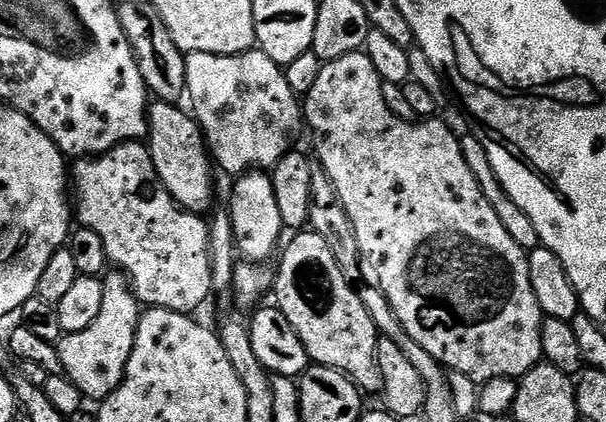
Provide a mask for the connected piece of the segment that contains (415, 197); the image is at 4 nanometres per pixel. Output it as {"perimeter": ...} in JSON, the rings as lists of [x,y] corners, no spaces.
{"perimeter":[[[360,50],[353,54],[345,54],[345,58],[326,61],[321,74],[317,74],[313,90],[309,90],[305,97],[305,124],[309,132],[311,128],[311,136],[315,139],[315,152],[319,155],[318,167],[322,168],[329,182],[333,184],[333,190],[337,190],[339,204],[353,226],[353,234],[357,238],[364,265],[369,269],[370,275],[374,276],[375,283],[379,285],[385,298],[389,300],[389,306],[393,306],[393,314],[397,314],[409,338],[413,338],[417,346],[425,346],[425,350],[429,350],[429,354],[433,354],[433,358],[438,360],[444,369],[465,374],[465,378],[469,378],[477,386],[497,378],[521,378],[533,365],[543,360],[541,326],[545,319],[541,306],[537,306],[537,294],[533,294],[533,282],[529,282],[527,252],[521,246],[517,246],[513,238],[509,238],[509,230],[501,226],[497,210],[489,206],[489,198],[485,198],[481,186],[477,186],[477,178],[473,178],[469,162],[465,162],[460,137],[455,137],[439,118],[427,118],[422,122],[397,118],[393,110],[385,106],[383,85],[383,79],[377,74],[373,62],[369,62],[367,53]]]}

